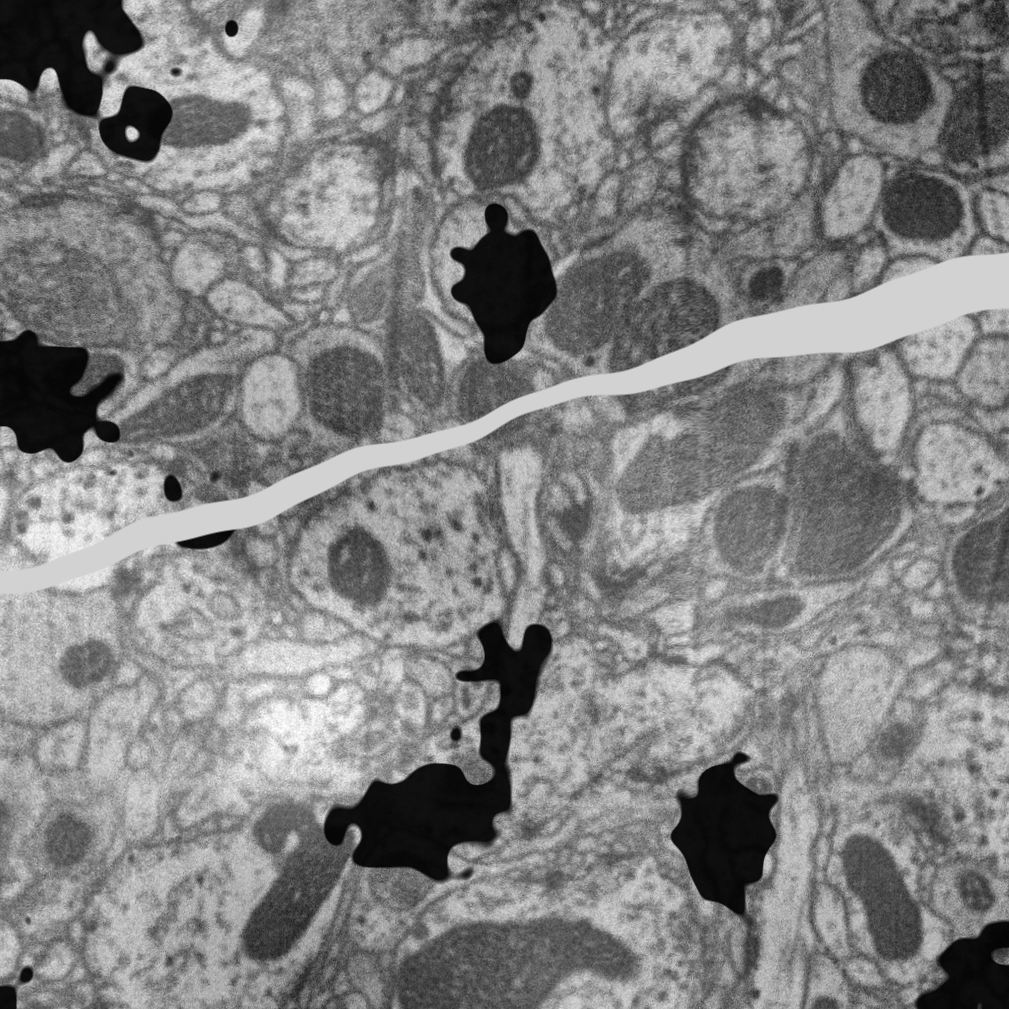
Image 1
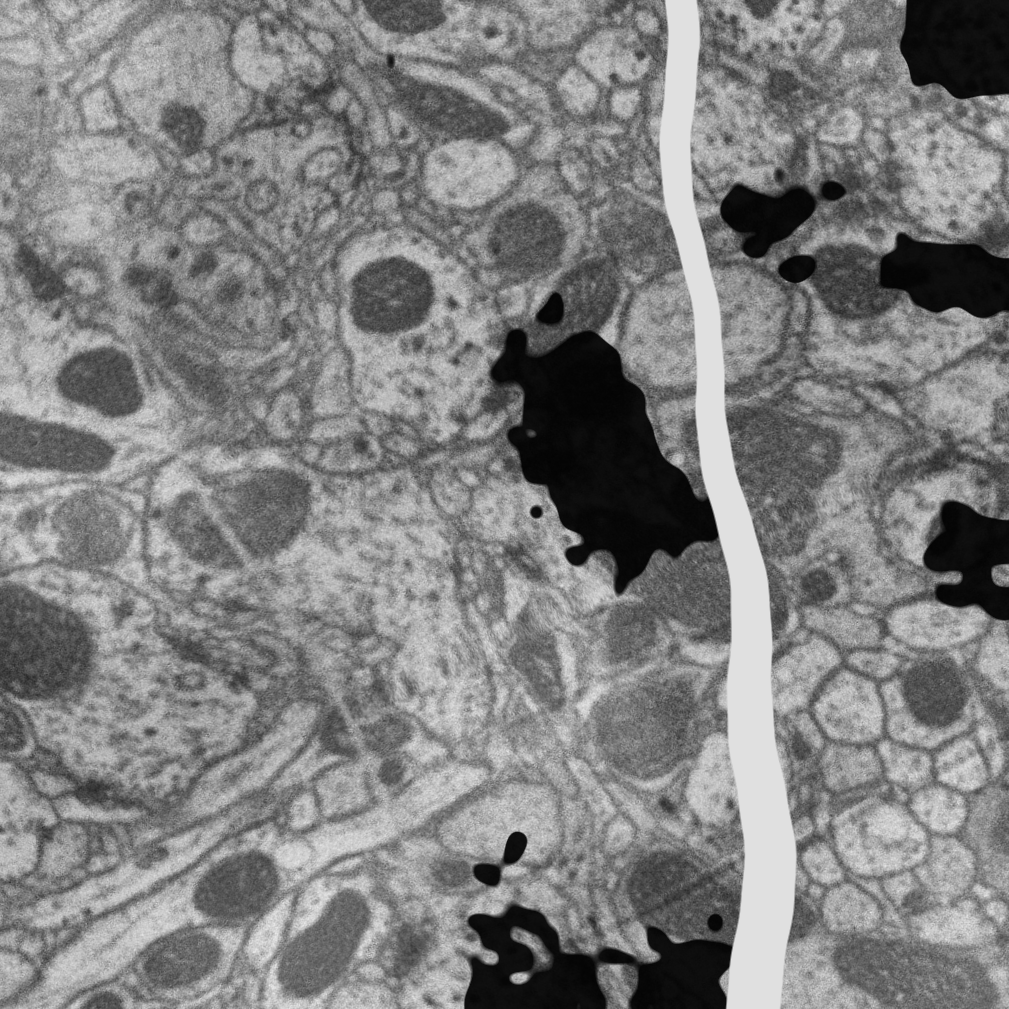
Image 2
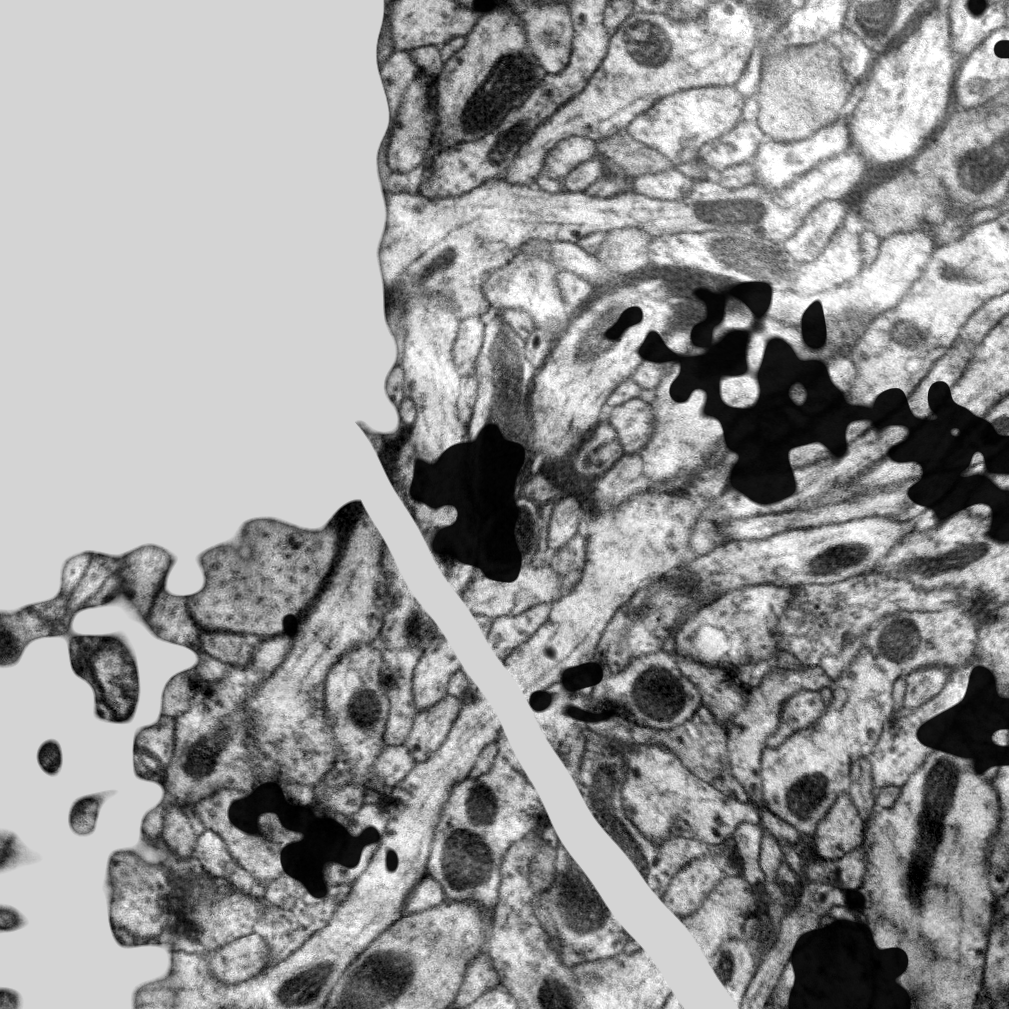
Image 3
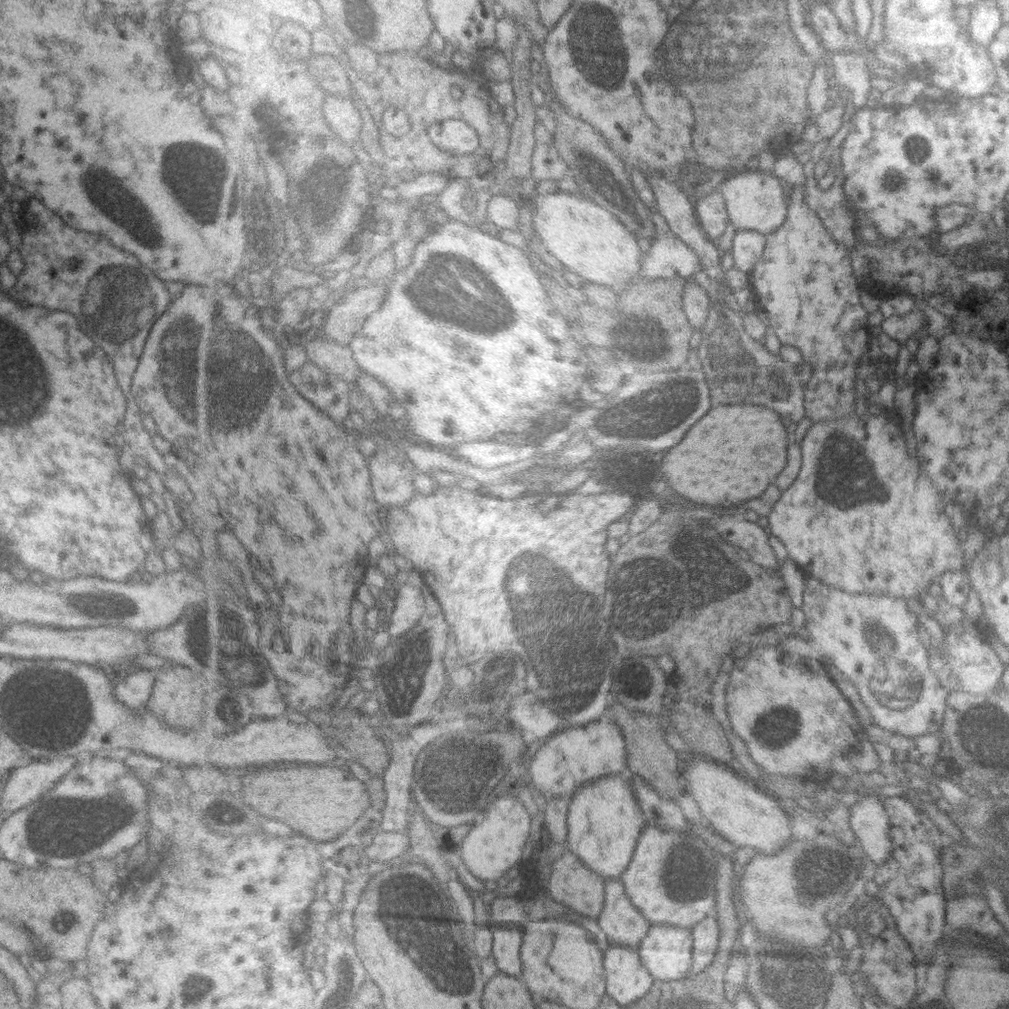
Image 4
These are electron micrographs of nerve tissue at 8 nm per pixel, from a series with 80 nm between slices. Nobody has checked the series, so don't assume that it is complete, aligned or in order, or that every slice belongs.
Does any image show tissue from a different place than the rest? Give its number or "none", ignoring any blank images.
3

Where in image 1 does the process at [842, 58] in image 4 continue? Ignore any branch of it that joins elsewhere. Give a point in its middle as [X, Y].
[88, 165]

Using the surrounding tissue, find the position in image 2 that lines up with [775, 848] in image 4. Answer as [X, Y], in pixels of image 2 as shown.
[993, 629]

